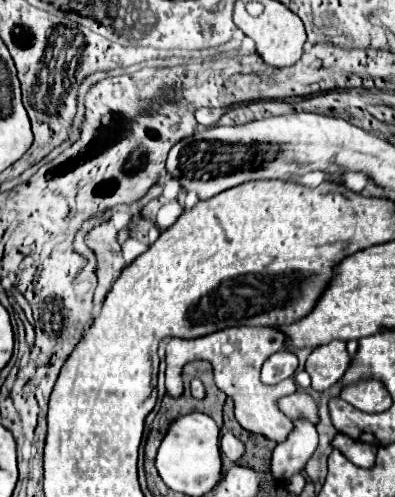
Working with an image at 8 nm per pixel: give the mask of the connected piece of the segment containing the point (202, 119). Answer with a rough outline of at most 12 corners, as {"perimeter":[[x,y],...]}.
{"perimeter":[[198,109],[196,121],[202,127],[214,125],[224,109]]}

